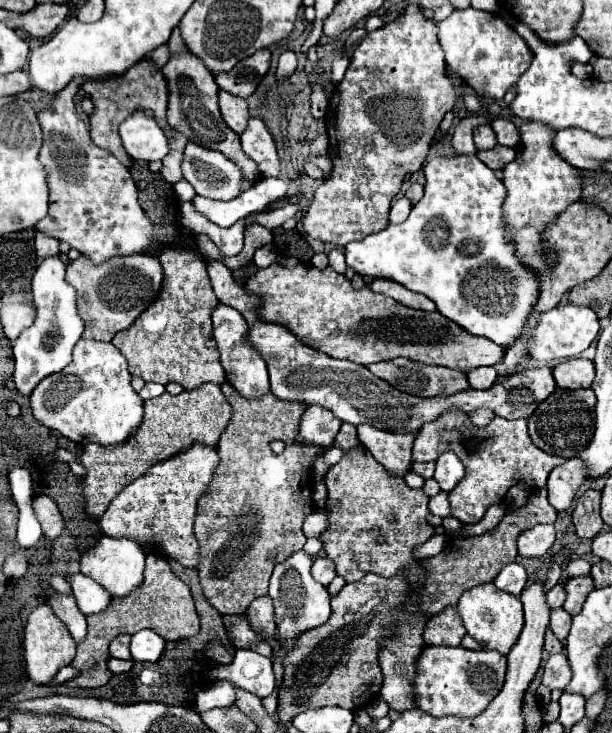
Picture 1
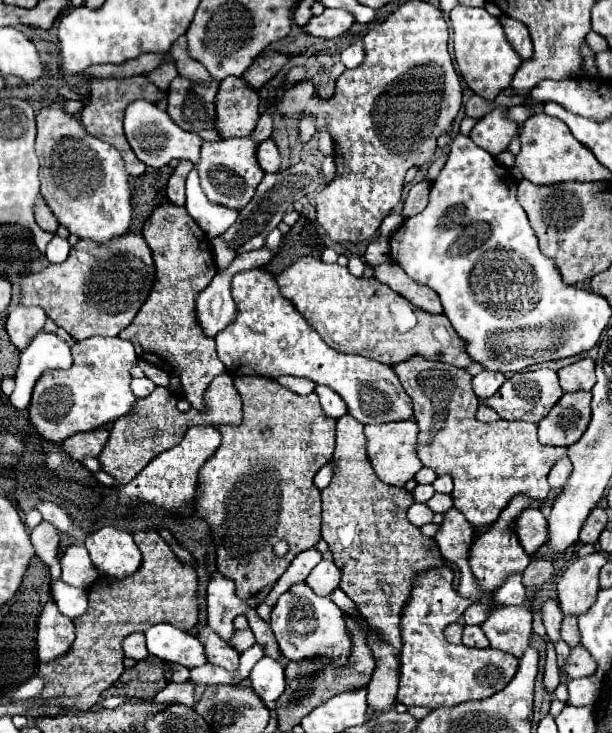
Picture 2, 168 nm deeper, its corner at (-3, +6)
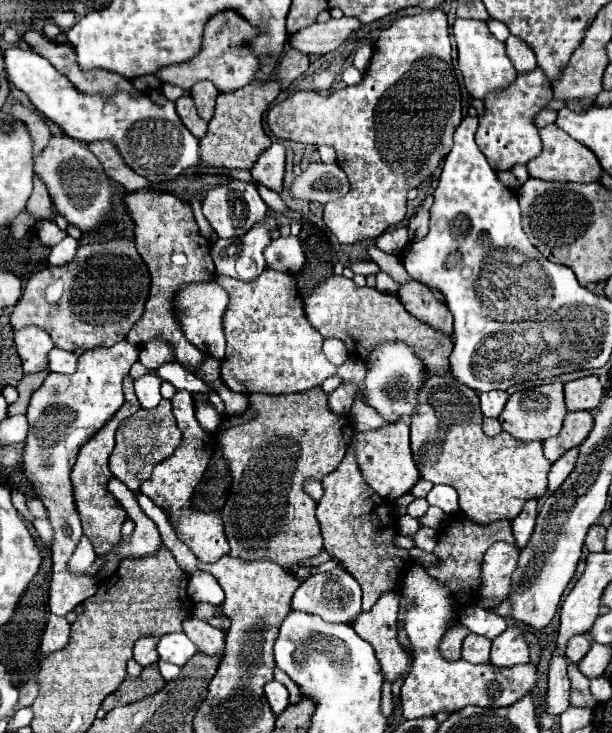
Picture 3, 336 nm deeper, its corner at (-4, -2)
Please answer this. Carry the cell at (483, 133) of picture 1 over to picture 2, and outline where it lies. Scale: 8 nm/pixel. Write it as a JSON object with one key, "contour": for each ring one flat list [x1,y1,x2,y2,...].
{"contour":[[495,108,493,112,477,120,469,136,477,146,497,156,499,152,507,150,511,138,517,134,517,128,519,126,505,116,505,108]]}

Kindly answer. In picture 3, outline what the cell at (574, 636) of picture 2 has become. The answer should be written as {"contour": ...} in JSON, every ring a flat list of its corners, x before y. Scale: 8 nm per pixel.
{"contour":[[578,634,578,636,574,636,574,638,568,642,566,658,568,658,570,662,578,664,578,662,586,656,588,650,590,650,590,640,588,640,588,636,586,636,586,634]]}

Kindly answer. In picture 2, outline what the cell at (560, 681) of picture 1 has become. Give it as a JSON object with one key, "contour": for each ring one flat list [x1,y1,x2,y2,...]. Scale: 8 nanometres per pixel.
{"contour":[[575,646,571,648,571,654,561,670,567,678,585,678,595,672,595,662,591,662,591,656,587,654,587,650,583,650,583,646]]}

